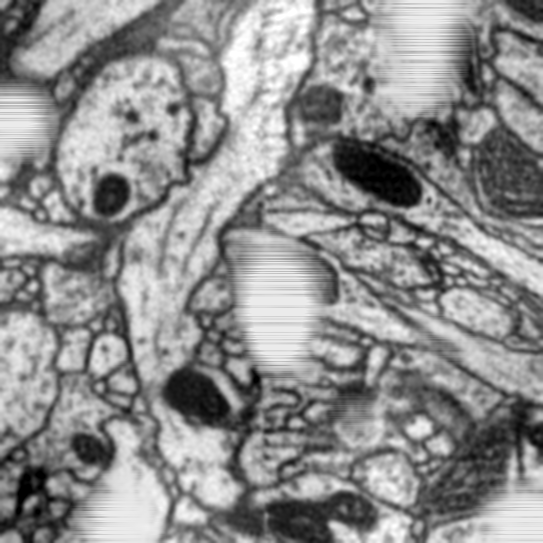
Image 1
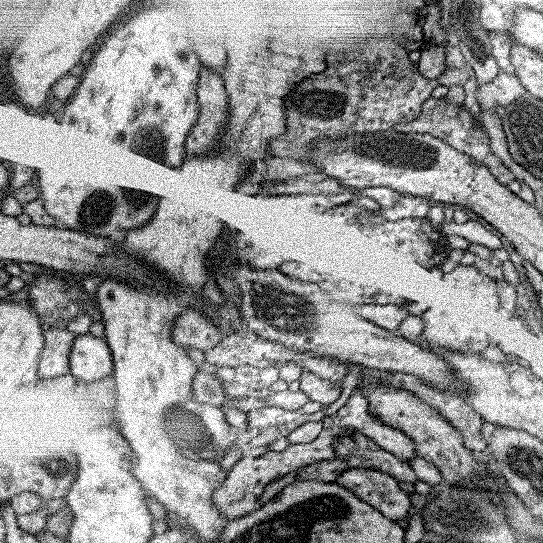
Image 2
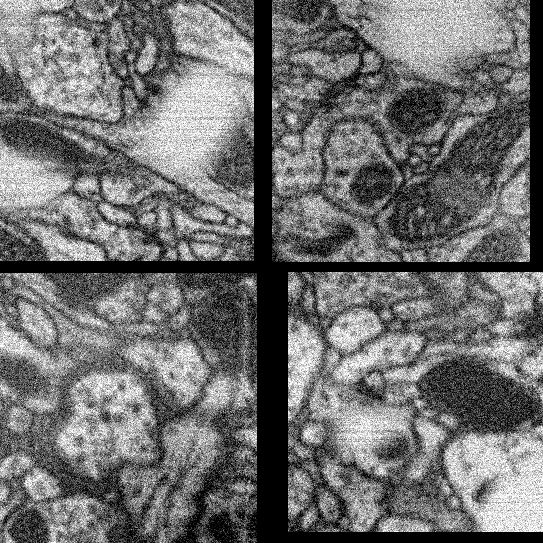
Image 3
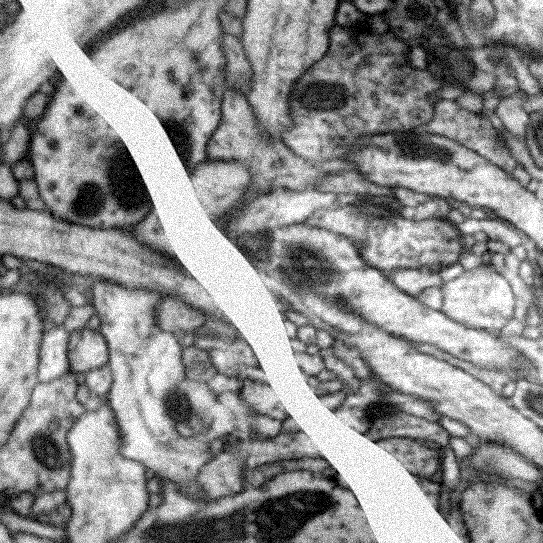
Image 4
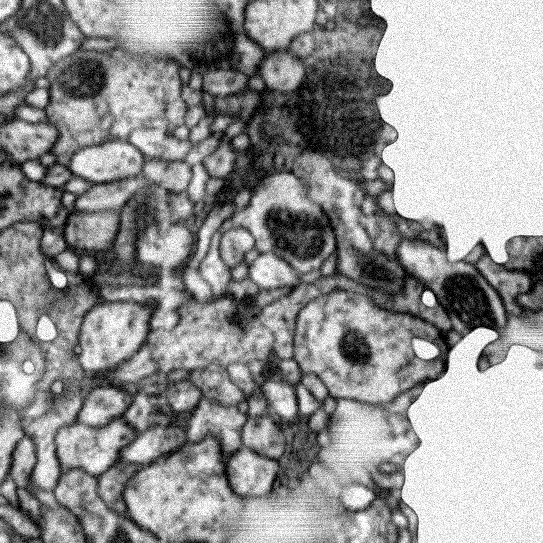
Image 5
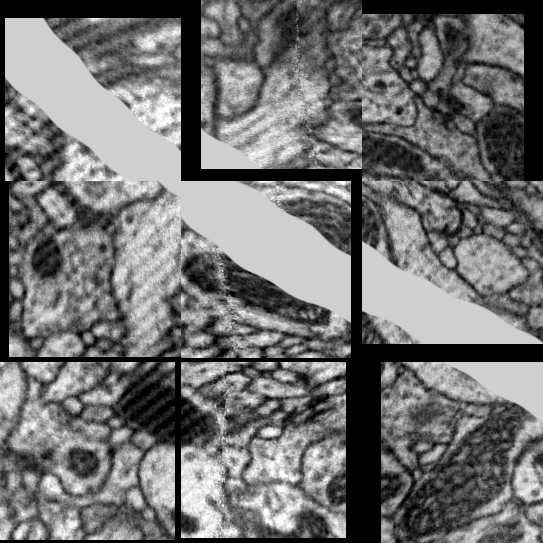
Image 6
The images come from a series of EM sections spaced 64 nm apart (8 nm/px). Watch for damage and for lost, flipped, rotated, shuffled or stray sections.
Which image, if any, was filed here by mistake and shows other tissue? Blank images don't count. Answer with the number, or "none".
5

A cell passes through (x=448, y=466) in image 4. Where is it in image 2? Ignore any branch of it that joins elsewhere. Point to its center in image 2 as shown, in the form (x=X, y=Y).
(x=414, y=535)

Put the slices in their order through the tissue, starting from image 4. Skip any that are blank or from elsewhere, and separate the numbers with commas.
4, 2, 1, 6, 3

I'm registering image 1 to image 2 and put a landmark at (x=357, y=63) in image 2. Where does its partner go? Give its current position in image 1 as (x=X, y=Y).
(x=351, y=51)

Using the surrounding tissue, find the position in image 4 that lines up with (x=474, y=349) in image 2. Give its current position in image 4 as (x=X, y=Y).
(x=502, y=322)

